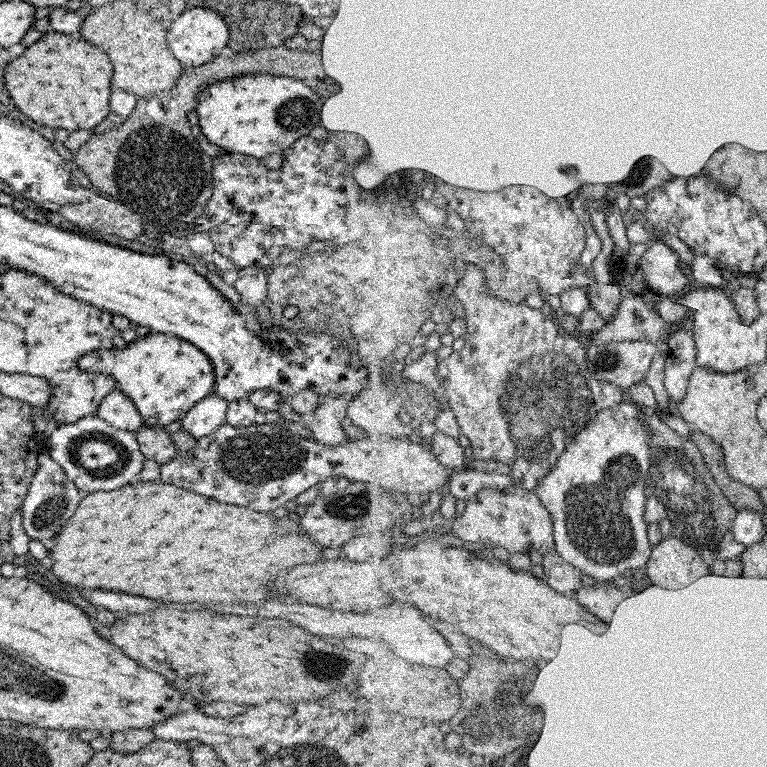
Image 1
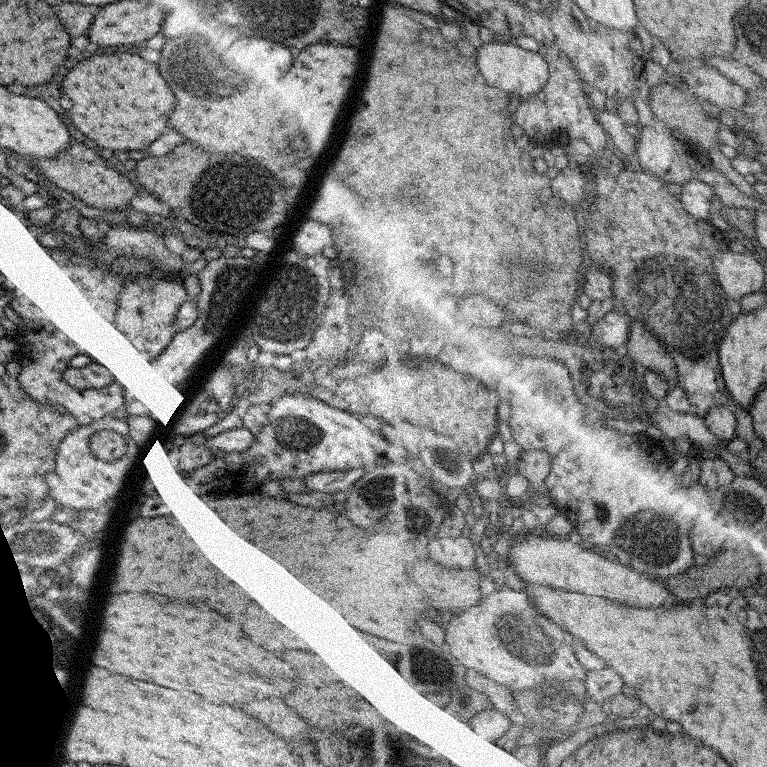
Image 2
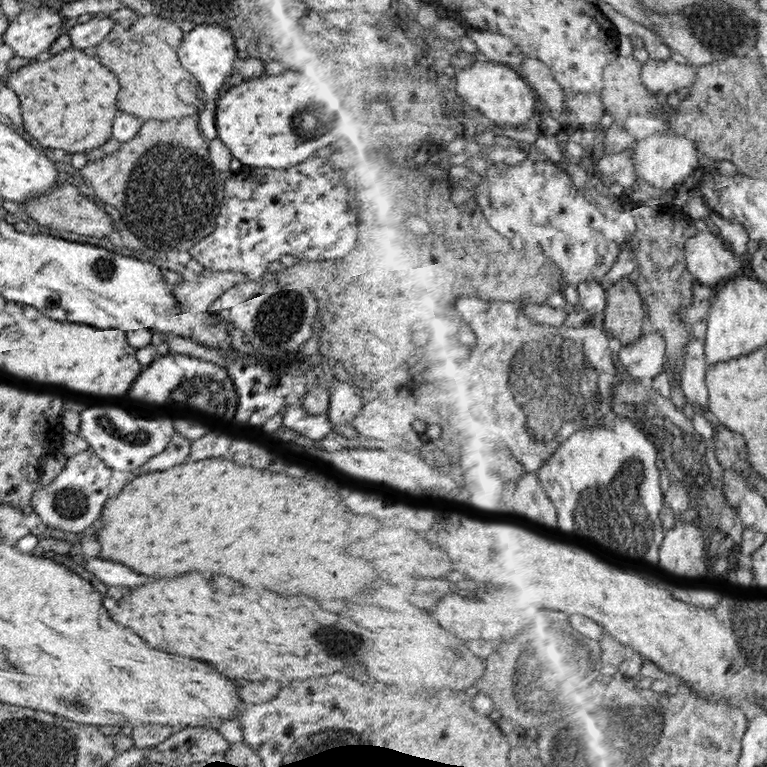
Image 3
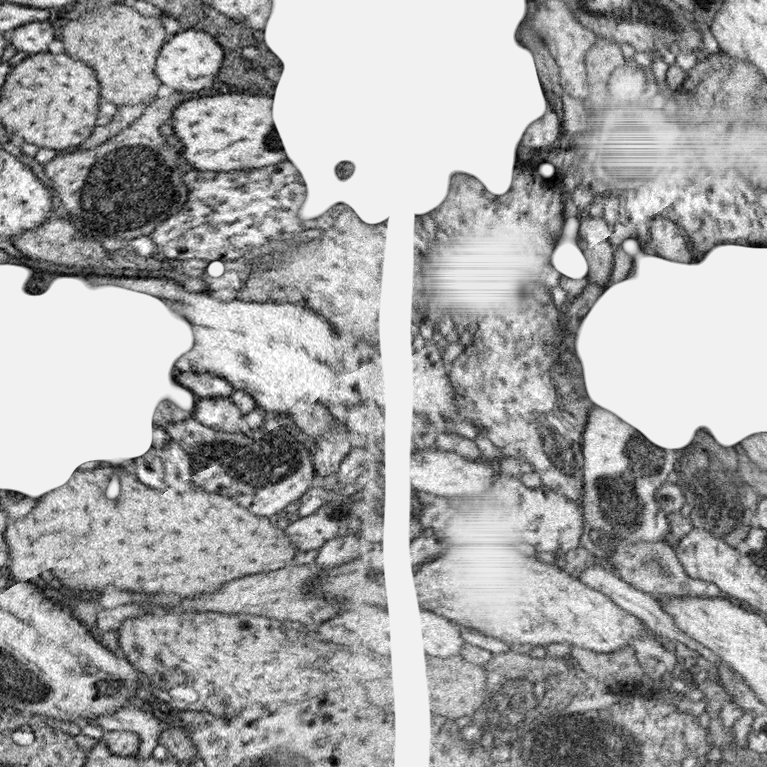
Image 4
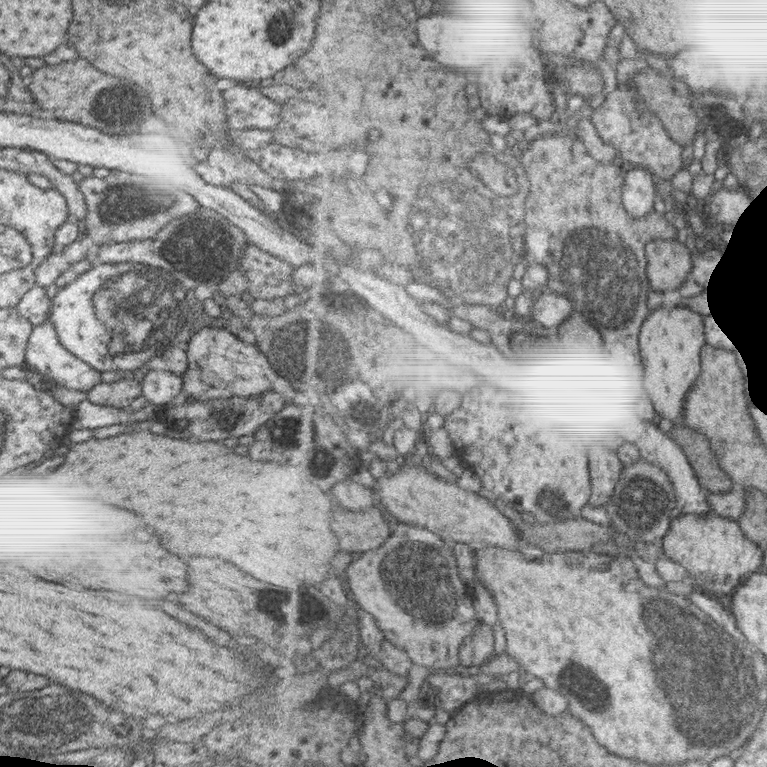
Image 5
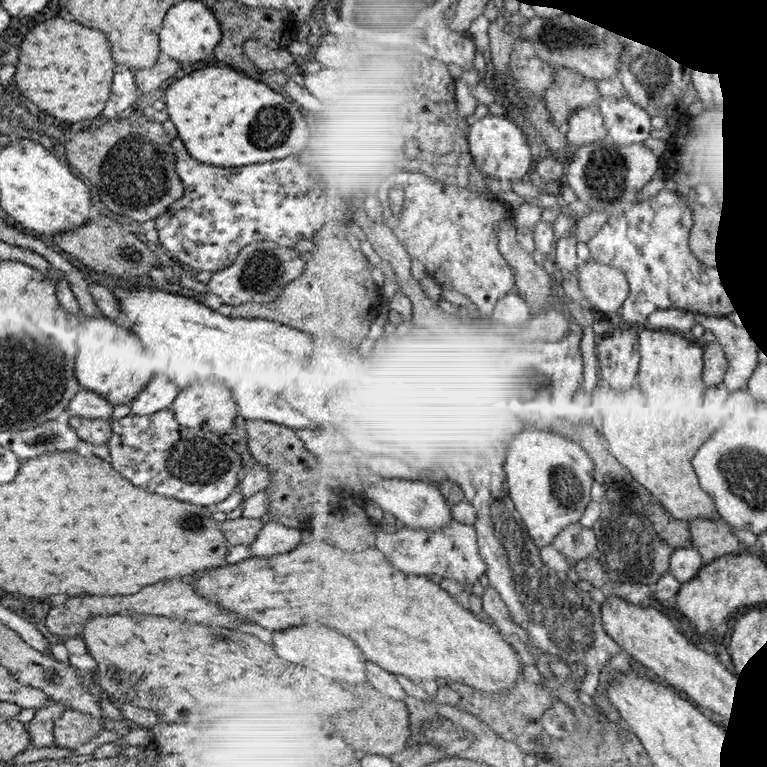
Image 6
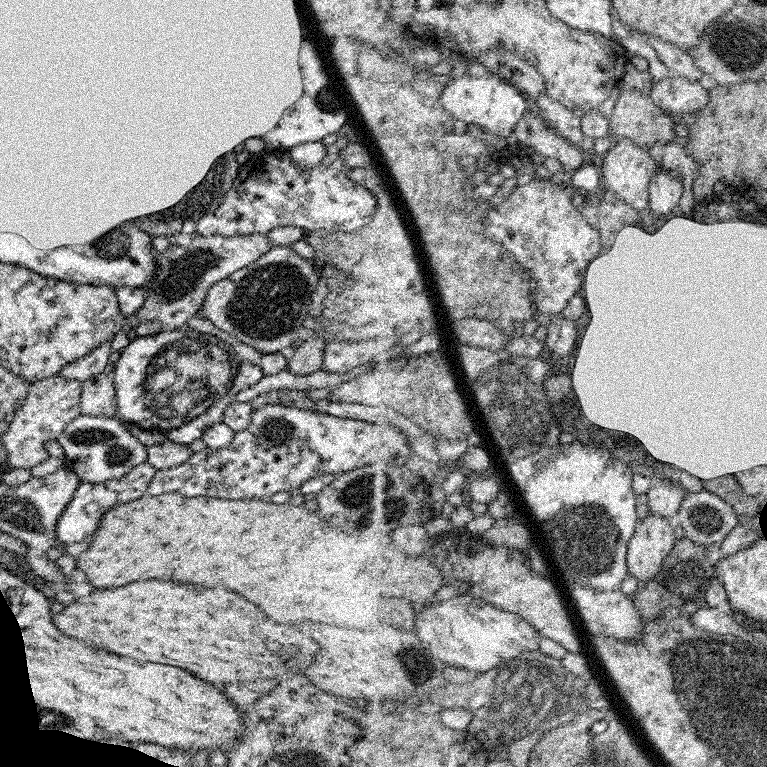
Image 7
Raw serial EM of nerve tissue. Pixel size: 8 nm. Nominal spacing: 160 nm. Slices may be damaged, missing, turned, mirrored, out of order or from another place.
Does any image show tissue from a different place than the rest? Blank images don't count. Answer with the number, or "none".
none

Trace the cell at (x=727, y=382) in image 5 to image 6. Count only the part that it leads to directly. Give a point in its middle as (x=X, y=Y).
(x=657, y=442)

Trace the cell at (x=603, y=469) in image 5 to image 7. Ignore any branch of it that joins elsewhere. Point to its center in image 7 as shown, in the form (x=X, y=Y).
(x=653, y=540)

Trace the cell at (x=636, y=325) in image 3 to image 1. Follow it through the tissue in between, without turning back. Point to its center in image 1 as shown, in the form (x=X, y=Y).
(x=604, y=293)

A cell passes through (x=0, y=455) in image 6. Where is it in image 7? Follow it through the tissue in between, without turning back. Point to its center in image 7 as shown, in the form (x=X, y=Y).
(x=30, y=512)

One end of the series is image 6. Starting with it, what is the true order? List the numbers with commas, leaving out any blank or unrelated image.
6, 4, 1, 3, 7, 2, 5

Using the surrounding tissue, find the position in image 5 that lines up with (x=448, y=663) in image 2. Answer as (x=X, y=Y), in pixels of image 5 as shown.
(x=336, y=606)

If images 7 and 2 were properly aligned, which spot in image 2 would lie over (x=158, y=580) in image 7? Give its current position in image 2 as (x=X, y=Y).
(x=156, y=599)

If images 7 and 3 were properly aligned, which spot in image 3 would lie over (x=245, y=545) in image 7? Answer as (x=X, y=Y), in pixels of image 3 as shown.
(x=275, y=525)

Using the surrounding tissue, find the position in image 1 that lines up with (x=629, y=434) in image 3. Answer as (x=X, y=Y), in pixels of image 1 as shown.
(x=618, y=445)

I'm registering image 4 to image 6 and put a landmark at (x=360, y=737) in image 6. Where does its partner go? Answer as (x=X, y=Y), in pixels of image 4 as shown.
(x=450, y=710)

